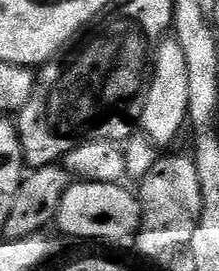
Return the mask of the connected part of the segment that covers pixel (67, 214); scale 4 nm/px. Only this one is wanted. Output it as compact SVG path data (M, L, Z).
M74 181L59 200L55 223L69 238L106 238L109 242L132 239L141 228L141 203L121 182Z

